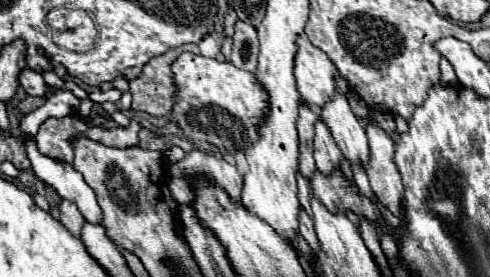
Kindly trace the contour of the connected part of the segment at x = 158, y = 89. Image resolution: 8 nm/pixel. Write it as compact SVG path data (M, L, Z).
M180 45L180 47L168 49L166 53L150 59L138 77L130 79L132 109L146 111L150 115L170 113L172 93L174 93L170 63L184 51L200 53L198 45Z

